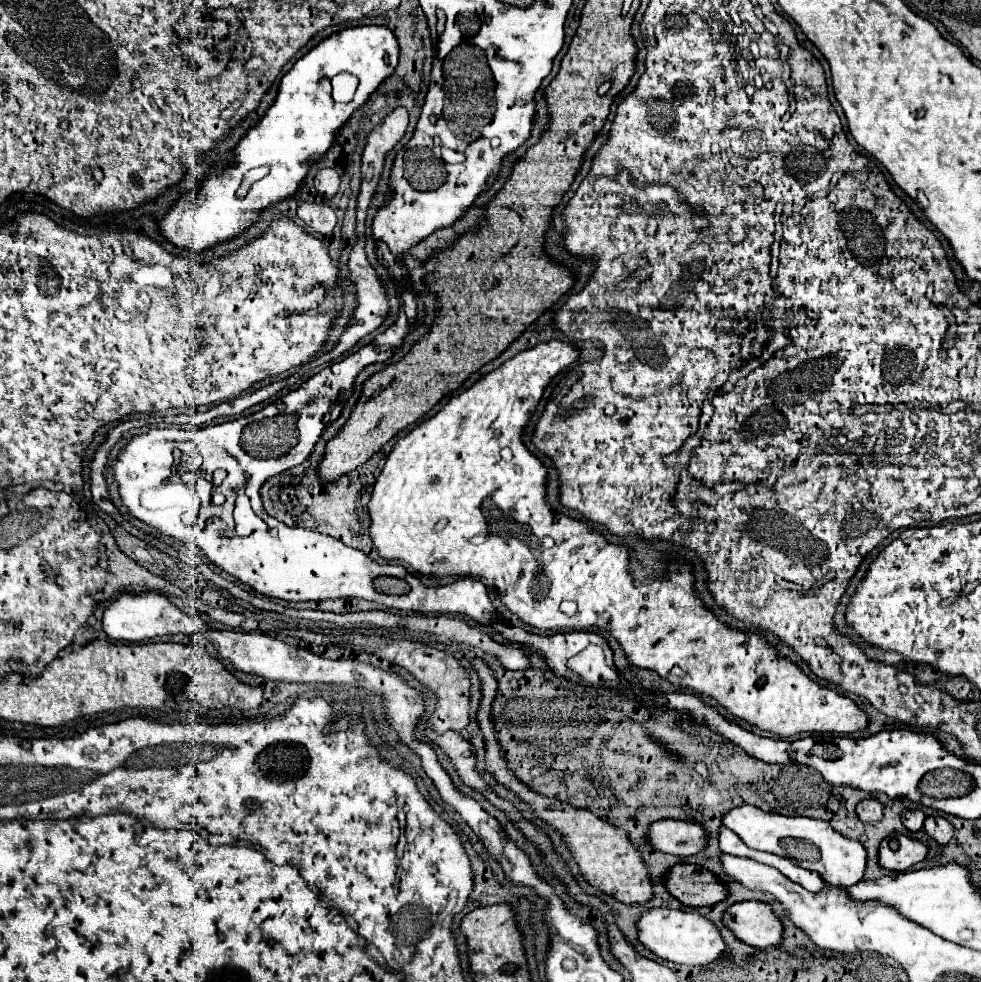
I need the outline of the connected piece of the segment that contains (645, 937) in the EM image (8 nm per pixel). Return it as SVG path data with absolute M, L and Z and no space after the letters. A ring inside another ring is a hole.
M655 908L641 916L641 920L637 922L637 928L639 928L641 942L661 960L667 960L673 964L707 966L719 960L727 952L727 942L723 940L719 928L707 916L701 916L697 912Z

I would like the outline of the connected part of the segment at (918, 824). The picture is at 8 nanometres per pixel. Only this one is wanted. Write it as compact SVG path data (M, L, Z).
M905 810L901 814L901 820L903 824L911 830L911 832L919 832L923 828L923 822L925 822L925 814L921 810Z

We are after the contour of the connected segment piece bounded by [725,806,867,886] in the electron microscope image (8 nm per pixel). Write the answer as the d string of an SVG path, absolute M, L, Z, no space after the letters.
M739 806L725 816L725 824L749 848L795 860L795 864L799 864L801 868L815 870L831 886L855 886L859 884L859 880L863 880L867 866L867 850L863 848L863 844L859 844L857 840L849 840L823 820L783 816L775 812L763 812L755 806Z

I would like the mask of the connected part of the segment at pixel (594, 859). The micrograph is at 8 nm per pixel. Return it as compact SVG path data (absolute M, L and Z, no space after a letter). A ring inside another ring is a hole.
M491 728L491 740L487 742L485 764L487 764L487 770L497 778L497 782L501 782L503 786L511 788L523 802L527 802L533 808L533 812L537 816L541 816L545 822L549 822L559 832L563 832L565 844L571 848L571 852L573 852L573 856L575 856L585 880L593 888L603 890L609 896L615 896L623 904L647 904L649 900L653 900L655 892L653 892L653 882L651 882L649 868L645 866L645 860L641 858L641 852L631 844L629 834L619 830L619 828L615 828L615 826L611 826L611 824L607 824L605 820L601 820L599 816L595 816L589 810L573 808L567 802L541 796L539 792L527 788L527 784L517 780L517 776L507 768L507 762L503 760L503 752L499 748L495 728Z

